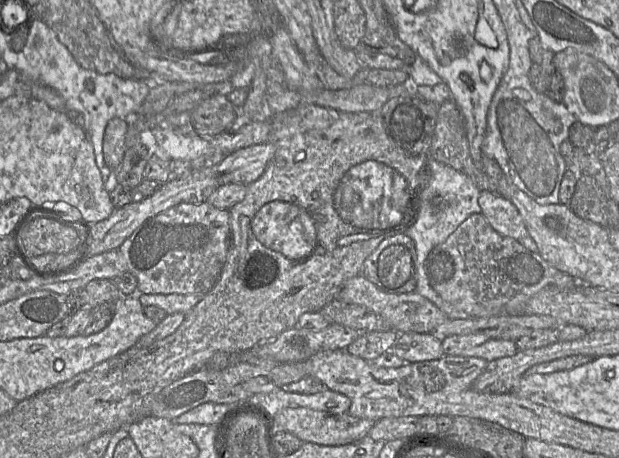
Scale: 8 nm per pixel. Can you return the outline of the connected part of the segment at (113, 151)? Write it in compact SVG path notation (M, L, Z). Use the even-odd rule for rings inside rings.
M113 118L109 121L103 139L103 155L108 167L118 170L122 164L126 151L126 134L128 123L121 118Z

